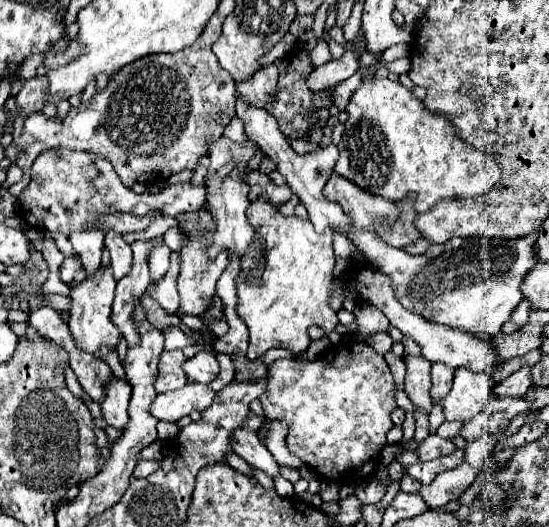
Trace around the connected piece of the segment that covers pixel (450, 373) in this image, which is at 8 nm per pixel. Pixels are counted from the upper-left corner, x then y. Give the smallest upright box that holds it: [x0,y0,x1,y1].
[430,363,454,403]

